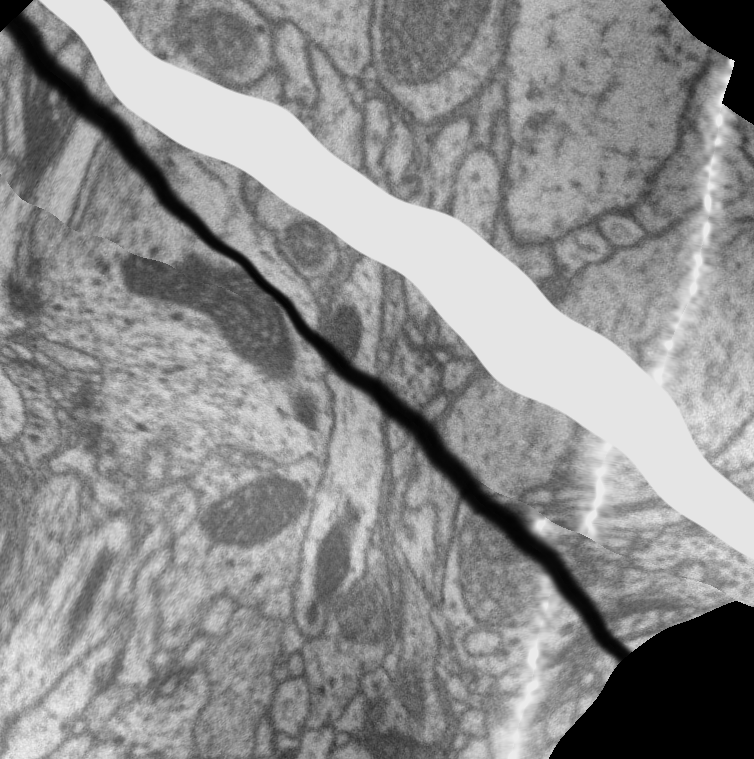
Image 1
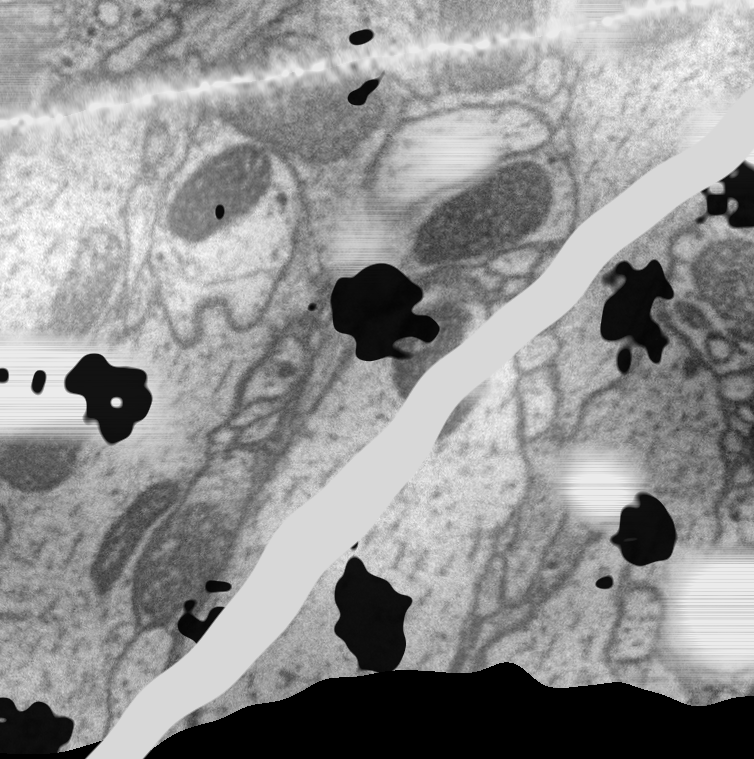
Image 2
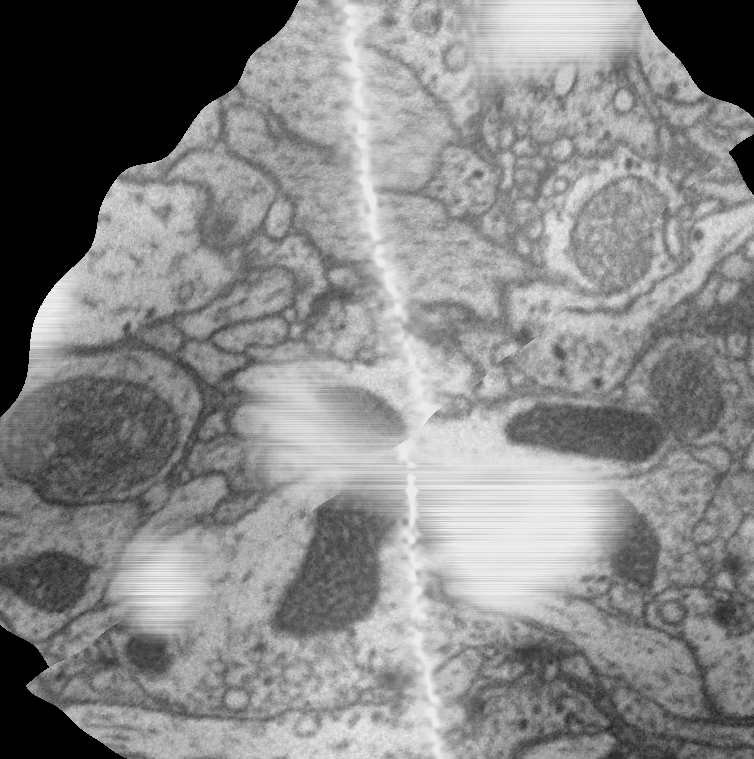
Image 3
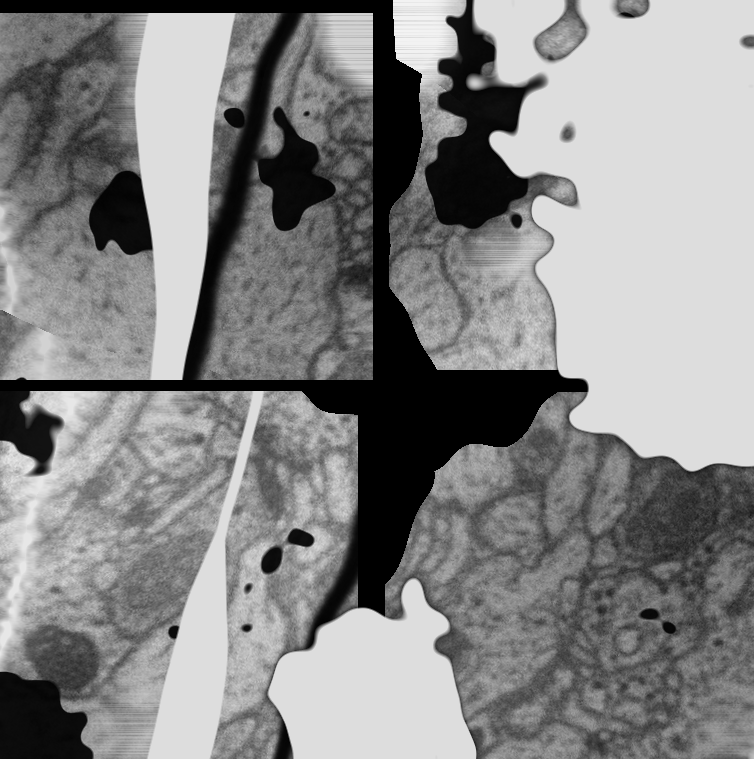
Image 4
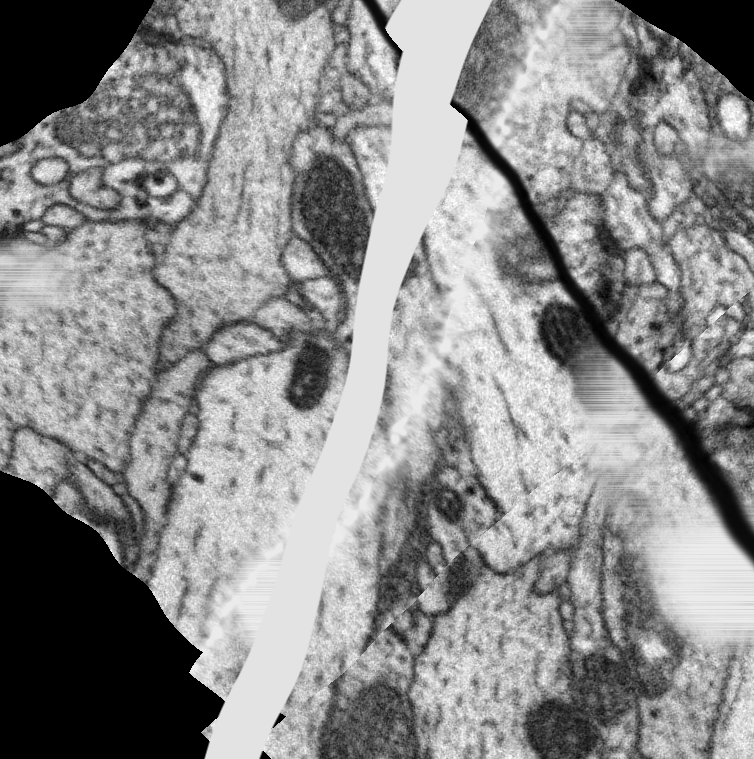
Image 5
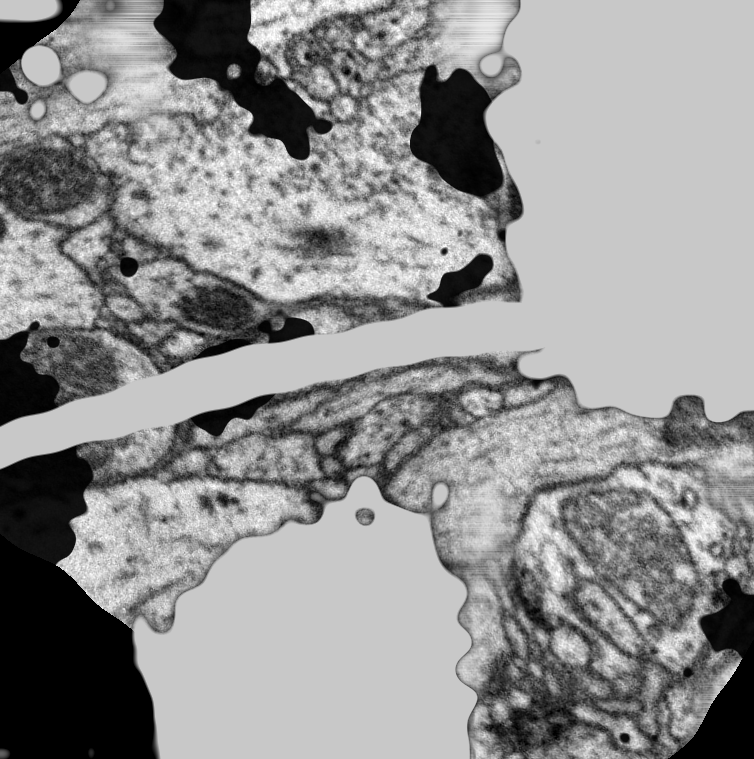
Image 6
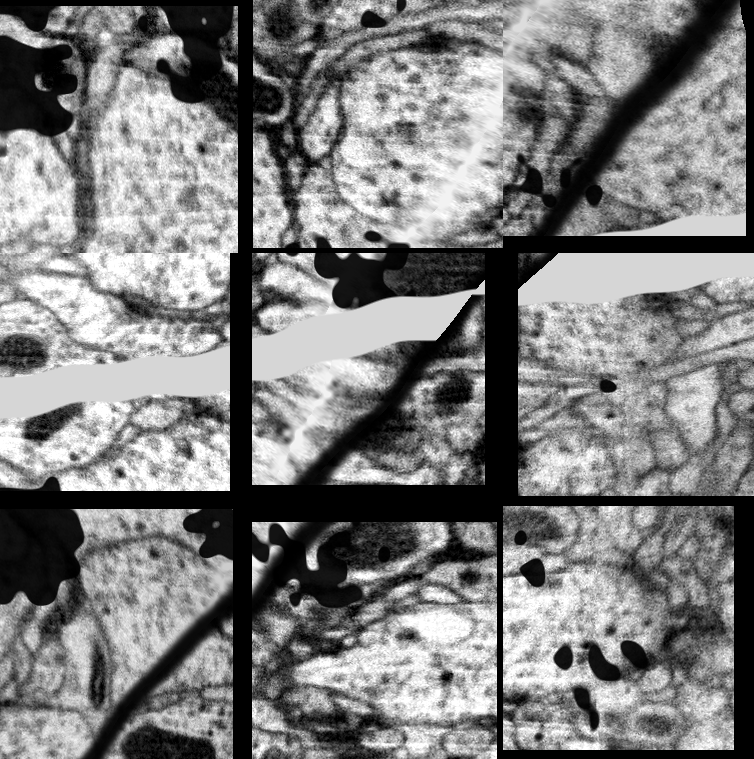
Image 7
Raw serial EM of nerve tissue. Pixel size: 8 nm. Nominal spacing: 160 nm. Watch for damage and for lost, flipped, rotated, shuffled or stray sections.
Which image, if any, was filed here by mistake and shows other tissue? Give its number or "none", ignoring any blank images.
7

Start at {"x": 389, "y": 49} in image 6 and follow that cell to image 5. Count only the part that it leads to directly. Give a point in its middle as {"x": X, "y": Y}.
{"x": 713, "y": 275}

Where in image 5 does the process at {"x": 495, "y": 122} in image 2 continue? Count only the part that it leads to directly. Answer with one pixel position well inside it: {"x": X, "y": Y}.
{"x": 571, "y": 343}

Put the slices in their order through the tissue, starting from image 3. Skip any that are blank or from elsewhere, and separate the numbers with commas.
3, 1, 6, 4, 5, 2

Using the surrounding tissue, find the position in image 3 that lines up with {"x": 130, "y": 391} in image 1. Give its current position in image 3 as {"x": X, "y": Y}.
{"x": 505, "y": 636}

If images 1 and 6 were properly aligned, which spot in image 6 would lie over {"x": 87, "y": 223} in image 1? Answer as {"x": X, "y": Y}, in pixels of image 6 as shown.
{"x": 186, "y": 86}

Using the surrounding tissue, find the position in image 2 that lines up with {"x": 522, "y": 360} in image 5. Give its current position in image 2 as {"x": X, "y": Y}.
{"x": 270, "y": 229}

